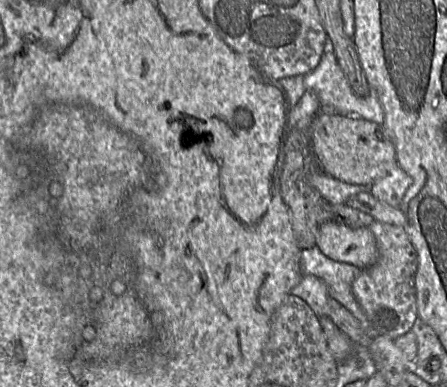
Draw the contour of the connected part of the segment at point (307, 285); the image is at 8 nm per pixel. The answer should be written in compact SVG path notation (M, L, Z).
M304 274L290 294L303 299L319 318L328 316L328 301L332 297L327 285L318 277Z

